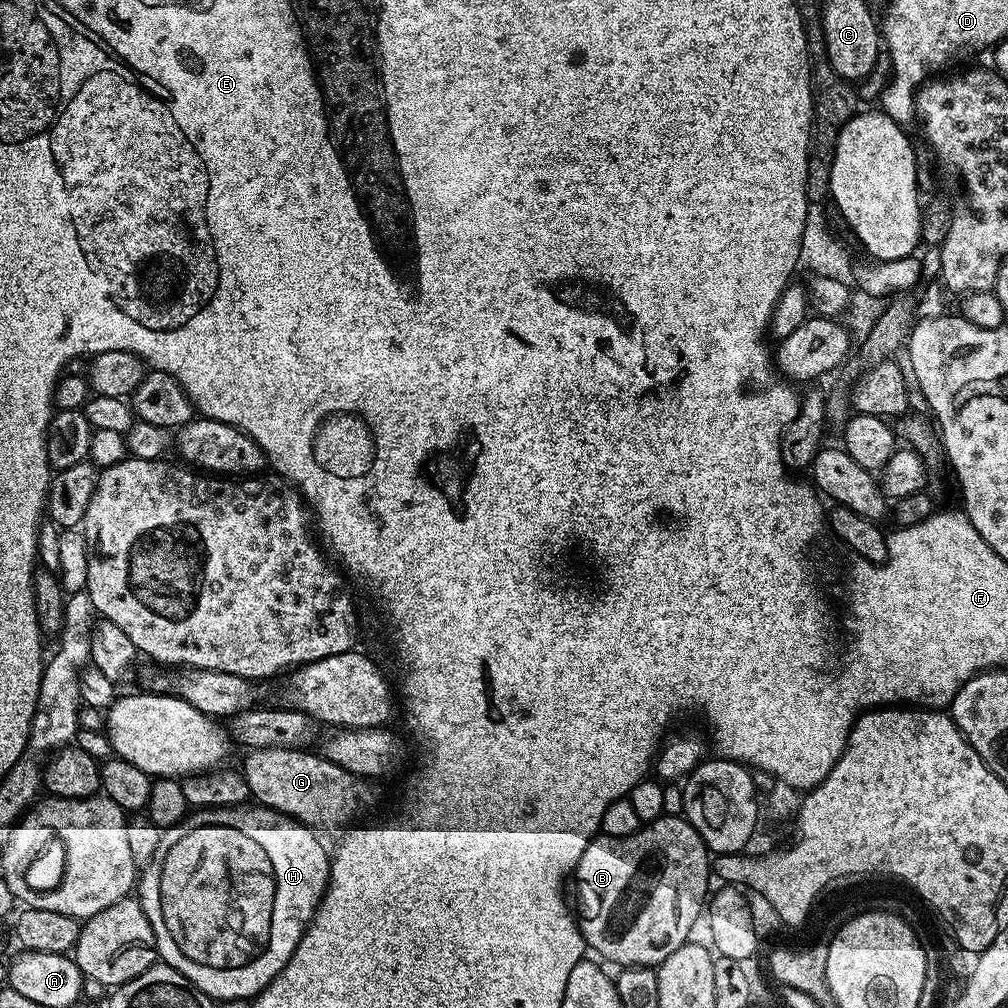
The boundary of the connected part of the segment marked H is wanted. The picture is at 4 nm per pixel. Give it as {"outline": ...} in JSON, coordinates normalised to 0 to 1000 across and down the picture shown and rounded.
{"outline":[[[261,800],[200,802],[185,809],[178,817],[162,822],[152,853],[137,869],[137,892],[149,919],[152,920],[158,951],[177,962],[177,966],[184,968],[196,982],[200,982],[215,994],[230,991],[249,993],[257,988],[265,976],[288,954],[300,927],[305,923],[310,908],[325,881],[327,845],[326,842],[321,842],[320,835],[313,829],[316,828],[311,822],[293,813],[285,805]]]}

